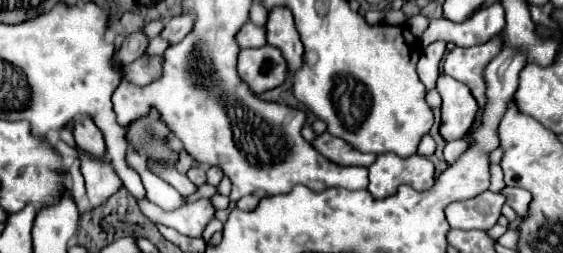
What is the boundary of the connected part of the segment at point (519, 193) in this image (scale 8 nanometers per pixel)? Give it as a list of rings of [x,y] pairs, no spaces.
[[[504,186],[500,192],[506,196],[506,204],[510,204],[520,216],[526,214],[528,204],[530,204],[530,200],[532,200],[532,194],[530,194],[528,190],[524,190],[524,188],[510,188],[510,186]]]

